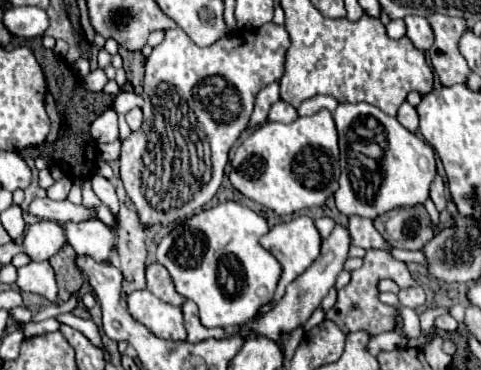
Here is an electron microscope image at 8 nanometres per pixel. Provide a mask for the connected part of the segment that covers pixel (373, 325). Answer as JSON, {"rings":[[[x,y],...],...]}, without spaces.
{"rings":[[[367,250],[365,258],[363,258],[363,266],[359,270],[353,270],[351,272],[351,282],[345,288],[339,290],[339,296],[337,296],[335,306],[331,310],[327,310],[327,314],[325,314],[327,320],[333,320],[345,334],[347,332],[355,332],[355,330],[365,330],[371,336],[375,336],[375,334],[381,334],[381,332],[391,330],[393,328],[395,308],[379,302],[377,282],[381,278],[395,280],[399,288],[409,288],[409,286],[415,286],[417,284],[415,278],[411,276],[407,264],[401,262],[401,260],[395,260],[389,250]]]}

